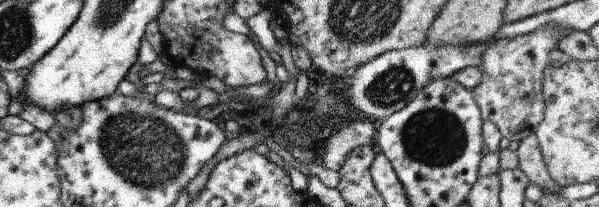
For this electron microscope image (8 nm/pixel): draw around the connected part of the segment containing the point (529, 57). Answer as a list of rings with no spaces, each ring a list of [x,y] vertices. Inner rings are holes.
[[[539,29],[512,39],[499,39],[481,55],[482,77],[472,90],[483,121],[492,122],[509,142],[533,134],[543,118],[544,102],[541,82],[544,68],[549,64],[549,50],[556,48],[559,37],[570,33],[559,29]]]

